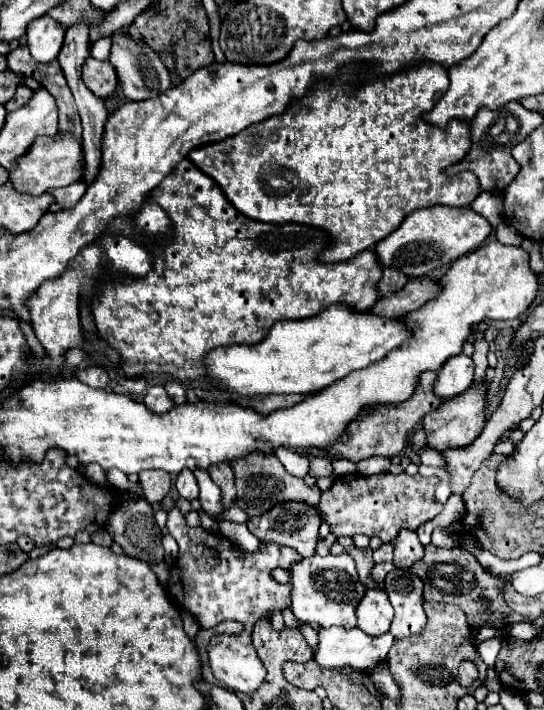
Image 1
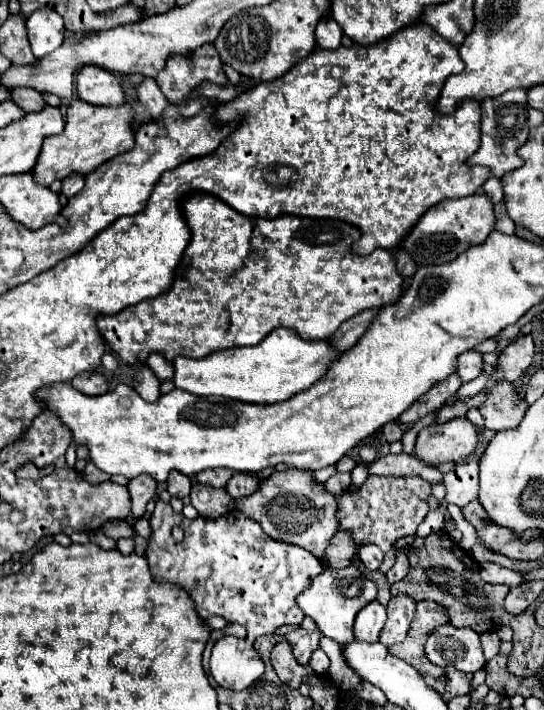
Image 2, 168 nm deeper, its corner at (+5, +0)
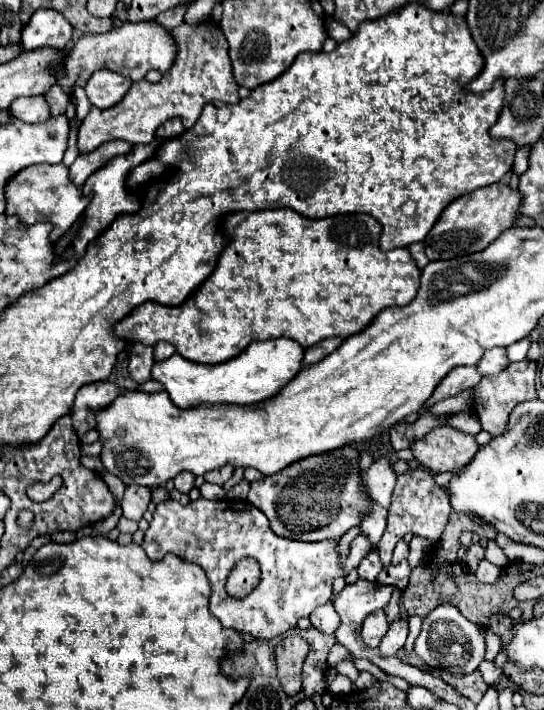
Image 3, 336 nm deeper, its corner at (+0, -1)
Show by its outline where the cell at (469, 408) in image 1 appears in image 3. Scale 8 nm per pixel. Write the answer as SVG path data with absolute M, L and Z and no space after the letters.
M452 426L434 428L424 438L416 440L410 450L416 460L420 460L432 472L458 472L468 466L478 452L476 438L472 434L460 432Z

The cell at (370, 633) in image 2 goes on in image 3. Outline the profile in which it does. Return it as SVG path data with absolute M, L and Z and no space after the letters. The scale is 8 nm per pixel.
M384 610L372 612L362 624L362 640L366 646L372 646L372 648L378 646L386 632L388 632L388 620L384 616Z

